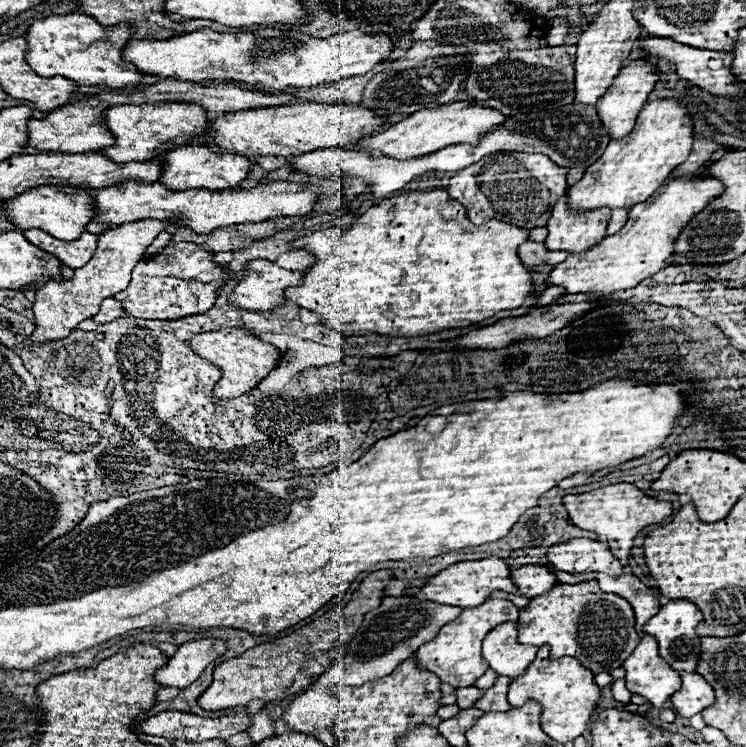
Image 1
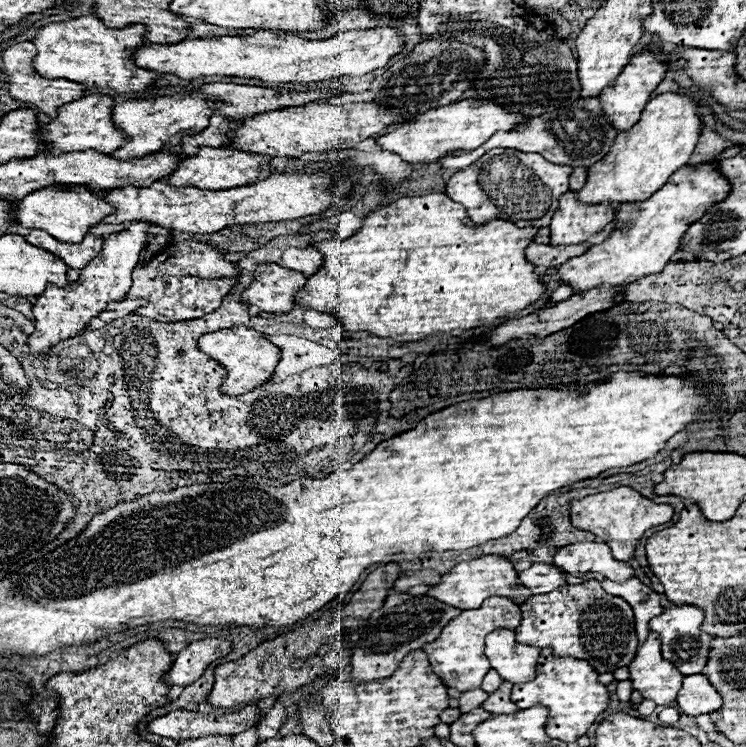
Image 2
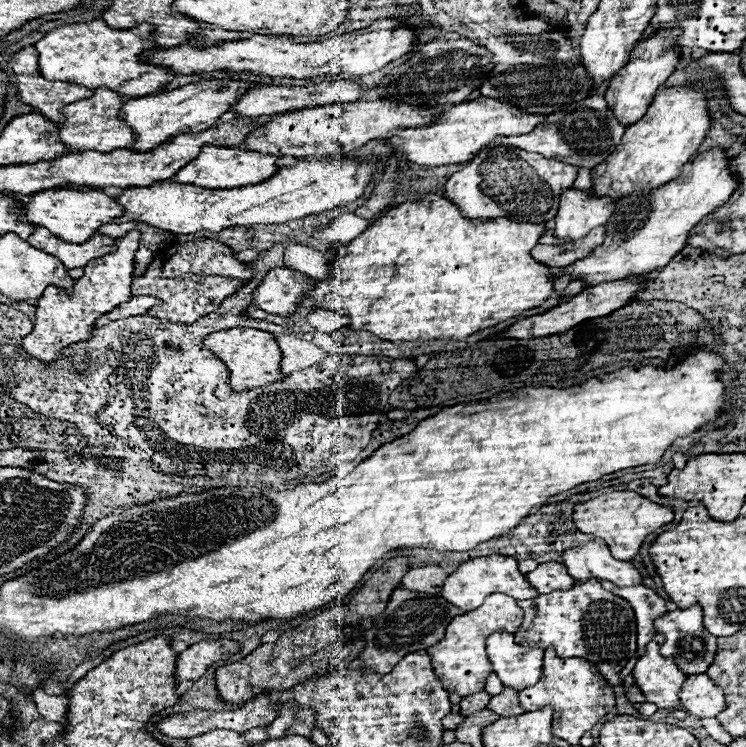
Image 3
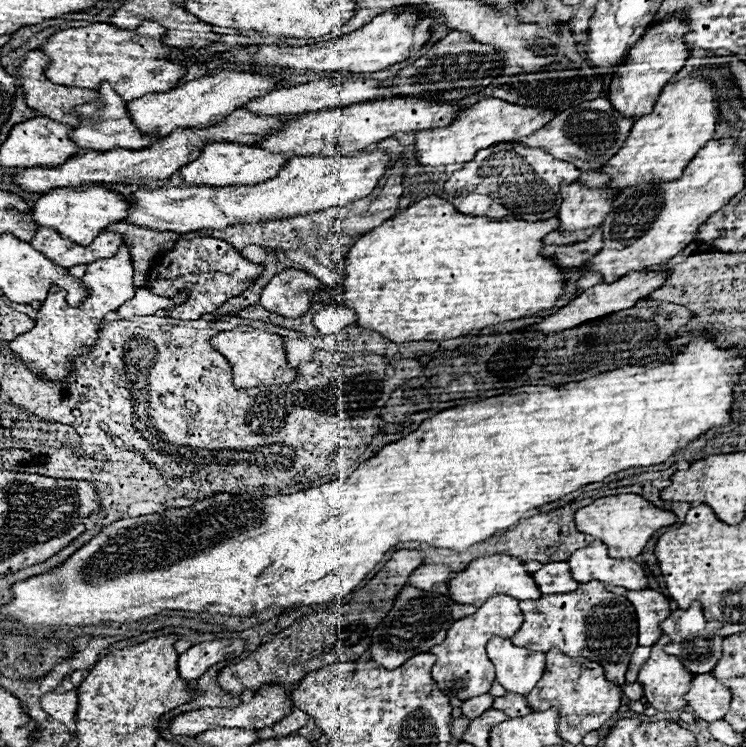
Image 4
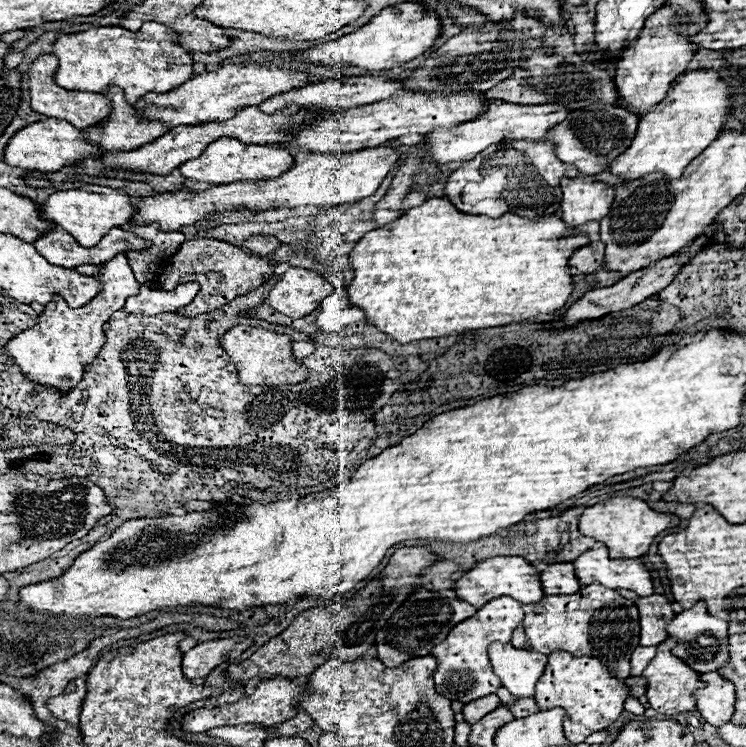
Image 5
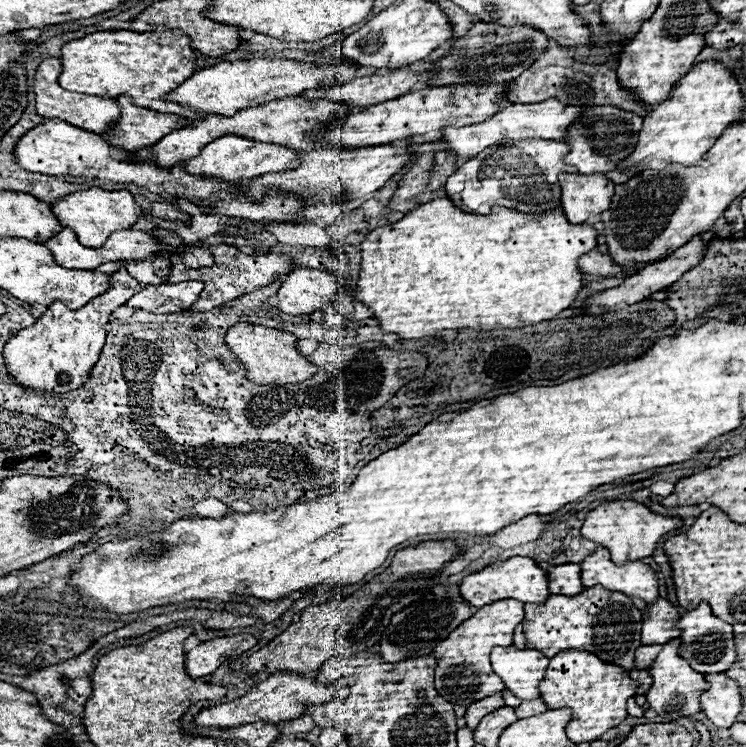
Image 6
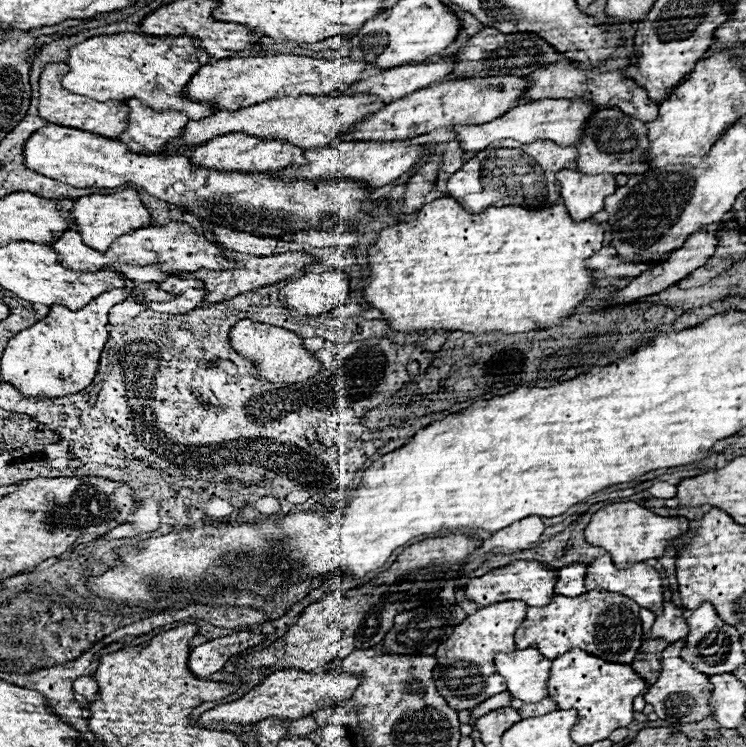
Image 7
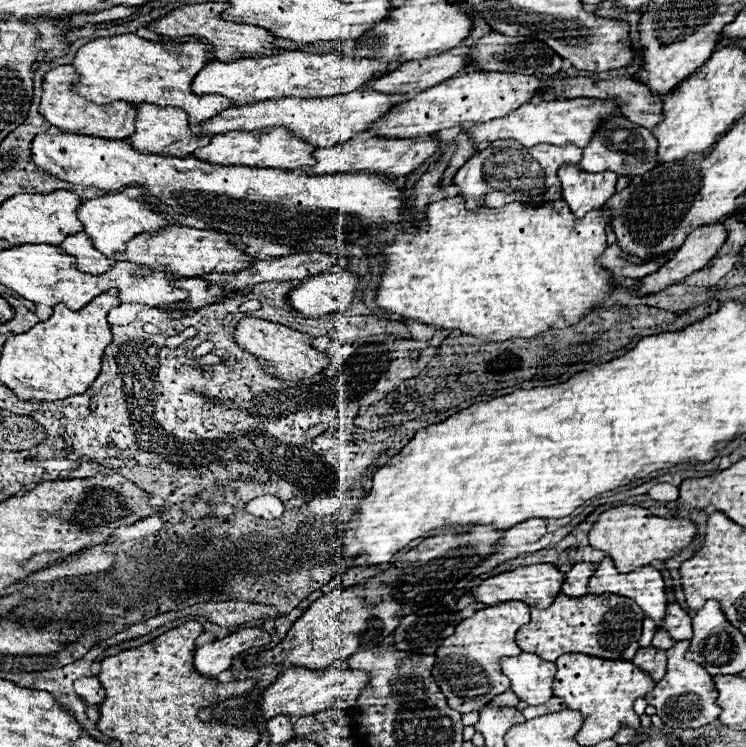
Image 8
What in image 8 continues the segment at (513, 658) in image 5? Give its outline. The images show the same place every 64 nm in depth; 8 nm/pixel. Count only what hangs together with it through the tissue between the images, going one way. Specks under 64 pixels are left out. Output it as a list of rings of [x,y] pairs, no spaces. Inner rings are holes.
[[[522,652],[520,656],[504,656],[500,668],[510,678],[510,690],[526,704],[538,706],[552,698],[550,680],[554,680],[554,664],[532,652]]]

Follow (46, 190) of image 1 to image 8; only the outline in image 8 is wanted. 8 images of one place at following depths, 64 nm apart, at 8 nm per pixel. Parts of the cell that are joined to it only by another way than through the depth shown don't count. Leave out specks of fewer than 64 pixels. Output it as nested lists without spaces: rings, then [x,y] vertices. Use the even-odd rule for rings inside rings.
[[[126,188],[124,192],[112,196],[84,200],[78,208],[78,218],[82,220],[84,234],[92,240],[94,248],[98,248],[106,256],[114,252],[122,252],[122,244],[126,244],[126,240],[130,240],[130,236],[136,236],[138,232],[152,232],[172,224],[164,216],[154,212],[150,204],[144,202],[140,188]]]

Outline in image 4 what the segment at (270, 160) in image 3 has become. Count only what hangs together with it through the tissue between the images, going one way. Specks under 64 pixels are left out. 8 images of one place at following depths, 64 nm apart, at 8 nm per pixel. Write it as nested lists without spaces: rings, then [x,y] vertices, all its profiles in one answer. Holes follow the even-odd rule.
[[[214,142],[210,146],[206,146],[200,154],[198,160],[182,166],[180,178],[188,184],[194,186],[232,186],[232,184],[260,184],[268,178],[274,178],[282,166],[286,164],[286,154],[274,154],[274,152],[266,152],[262,148],[256,146],[240,146],[240,144],[232,144],[232,142]]]

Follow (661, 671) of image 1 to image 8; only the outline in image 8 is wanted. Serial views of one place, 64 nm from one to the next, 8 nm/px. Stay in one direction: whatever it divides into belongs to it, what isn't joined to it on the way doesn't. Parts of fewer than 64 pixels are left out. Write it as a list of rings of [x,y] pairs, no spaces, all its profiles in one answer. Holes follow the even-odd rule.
[[[682,640],[676,642],[672,648],[666,650],[668,666],[666,676],[656,682],[654,690],[646,694],[646,702],[656,708],[656,714],[662,718],[662,722],[670,728],[698,728],[714,722],[720,714],[720,708],[716,706],[716,688],[712,682],[712,676],[696,662],[684,660],[684,654],[688,650],[690,642]]]

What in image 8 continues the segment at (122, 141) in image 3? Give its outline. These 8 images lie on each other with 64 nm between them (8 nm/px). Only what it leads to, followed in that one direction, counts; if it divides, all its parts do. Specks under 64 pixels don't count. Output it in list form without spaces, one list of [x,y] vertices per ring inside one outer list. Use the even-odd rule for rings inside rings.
[[[136,104],[136,130],[134,136],[126,138],[130,146],[138,152],[154,152],[154,154],[166,154],[166,156],[190,156],[196,148],[206,146],[210,138],[194,136],[188,128],[188,116],[180,108],[156,108],[152,104]]]

